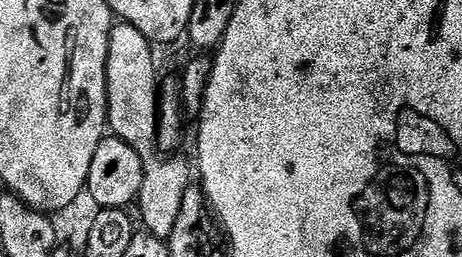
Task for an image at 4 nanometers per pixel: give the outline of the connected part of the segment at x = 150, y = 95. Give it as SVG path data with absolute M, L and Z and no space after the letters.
M128 22L115 23L107 44L107 110L109 131L130 144L143 163L160 161L158 149L159 95L153 45Z

